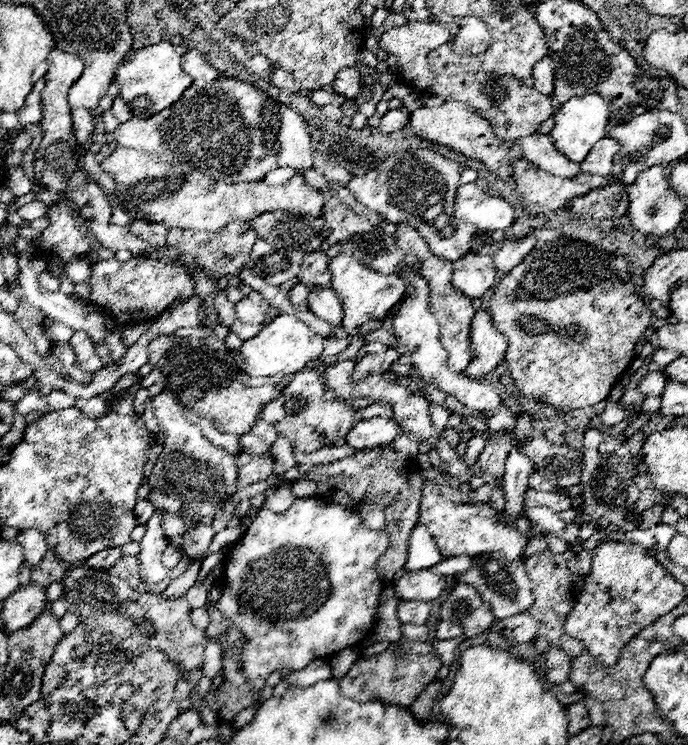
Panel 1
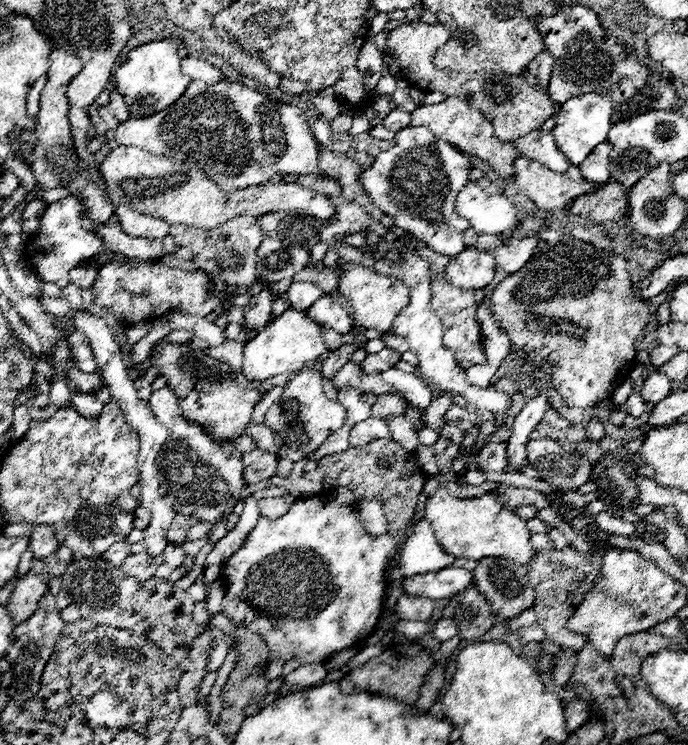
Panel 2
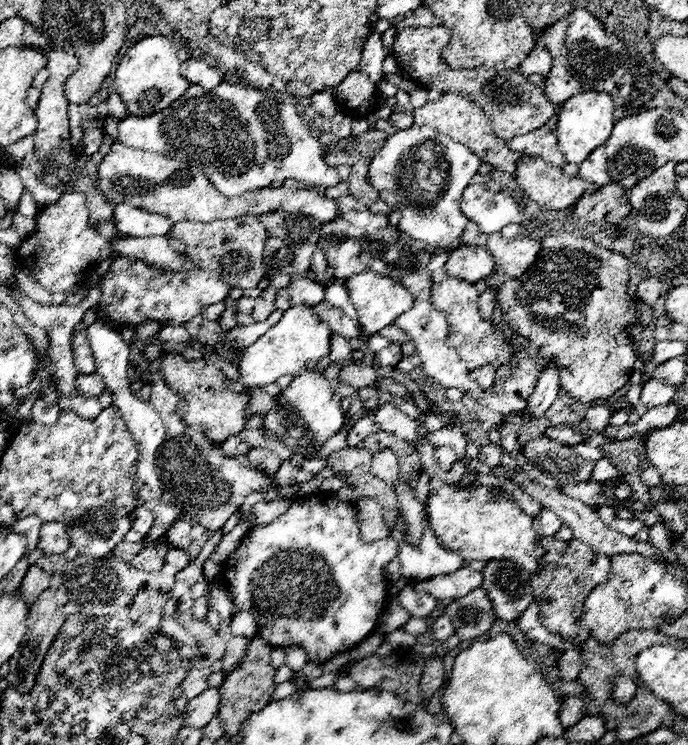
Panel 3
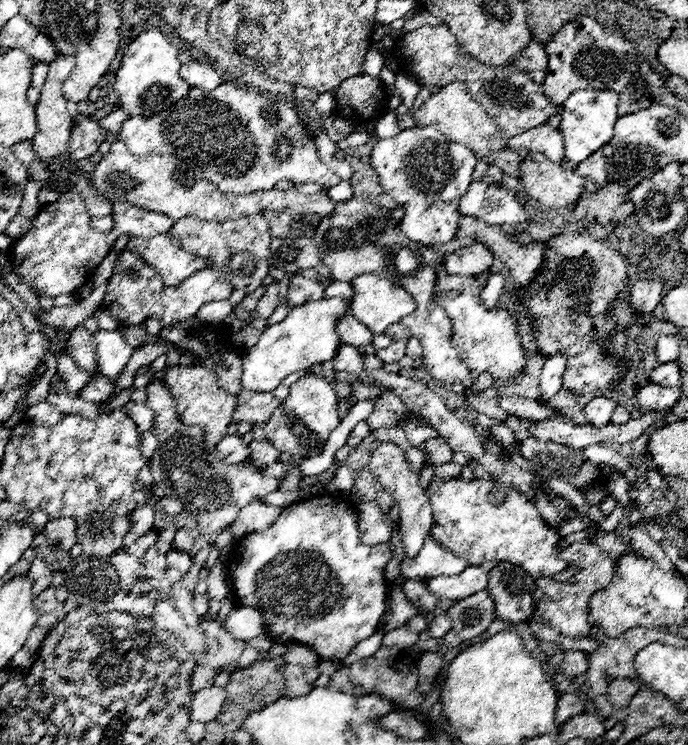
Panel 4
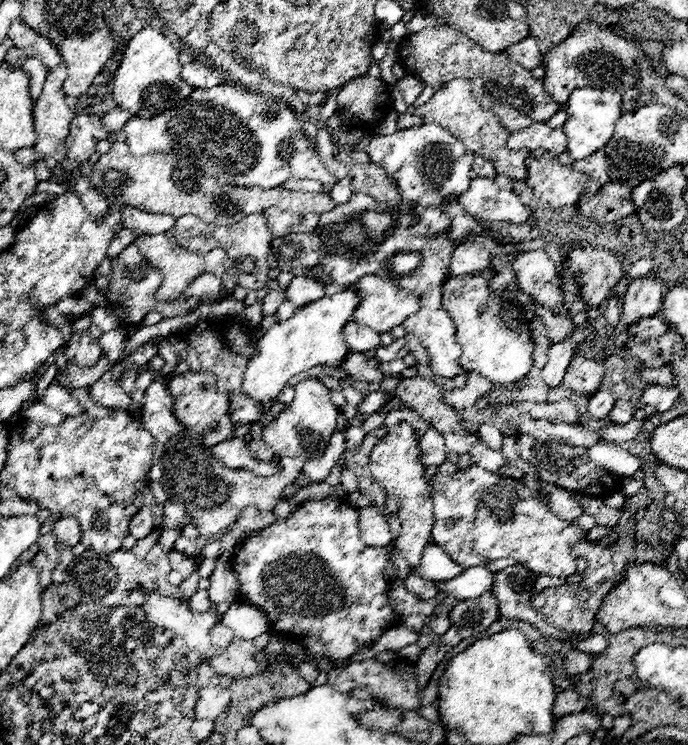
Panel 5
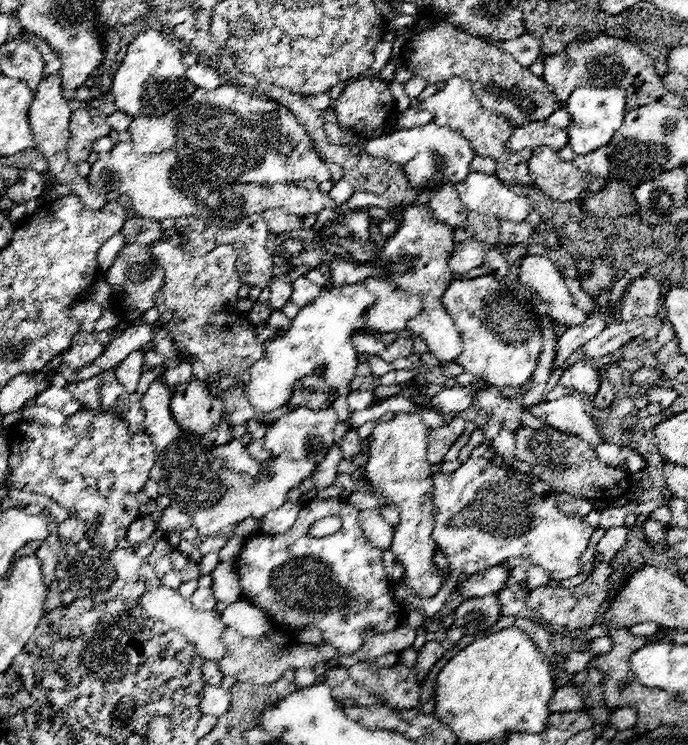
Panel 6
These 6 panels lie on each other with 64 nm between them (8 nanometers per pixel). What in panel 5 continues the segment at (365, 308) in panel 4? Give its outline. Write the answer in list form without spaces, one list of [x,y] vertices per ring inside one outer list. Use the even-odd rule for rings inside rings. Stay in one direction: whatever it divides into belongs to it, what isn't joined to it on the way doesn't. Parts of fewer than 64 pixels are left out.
[[[364,276],[354,286],[360,296],[354,320],[378,334],[402,324],[420,308],[414,294],[398,288],[390,278]]]

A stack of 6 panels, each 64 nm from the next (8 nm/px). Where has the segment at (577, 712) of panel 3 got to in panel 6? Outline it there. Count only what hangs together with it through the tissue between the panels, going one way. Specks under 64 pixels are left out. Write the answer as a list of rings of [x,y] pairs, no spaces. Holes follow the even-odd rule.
[[[562,686],[554,692],[550,712],[582,712],[584,700],[574,686]]]

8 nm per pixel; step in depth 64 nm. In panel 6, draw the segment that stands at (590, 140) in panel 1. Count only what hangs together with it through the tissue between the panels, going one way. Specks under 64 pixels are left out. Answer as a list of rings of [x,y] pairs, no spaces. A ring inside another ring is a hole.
[[[580,86],[566,100],[566,110],[572,122],[566,126],[568,144],[576,156],[590,154],[610,142],[614,132],[620,128],[620,122],[626,114],[626,92],[620,88],[596,88],[596,86]]]

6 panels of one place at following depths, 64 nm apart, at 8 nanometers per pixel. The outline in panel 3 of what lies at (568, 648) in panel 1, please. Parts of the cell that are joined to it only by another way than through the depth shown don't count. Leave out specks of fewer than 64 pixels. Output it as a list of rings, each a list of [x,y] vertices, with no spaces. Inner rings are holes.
[[[572,540],[562,552],[548,552],[542,556],[542,566],[530,576],[534,598],[540,602],[540,620],[552,632],[564,640],[582,644],[588,640],[588,630],[578,626],[582,604],[586,596],[604,580],[608,580],[610,560],[604,554],[596,554],[590,546],[580,540]],[[562,558],[562,560],[560,560]],[[560,560],[560,562],[556,562]],[[584,564],[584,566],[582,566]],[[562,572],[562,574],[560,574]]]

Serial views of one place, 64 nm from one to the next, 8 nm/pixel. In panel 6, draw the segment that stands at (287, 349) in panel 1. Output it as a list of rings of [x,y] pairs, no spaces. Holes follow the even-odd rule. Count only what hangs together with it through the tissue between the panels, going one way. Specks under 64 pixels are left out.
[[[362,282],[334,286],[332,290],[324,288],[316,302],[300,308],[296,318],[292,318],[290,328],[280,328],[276,338],[268,338],[264,342],[264,356],[250,366],[250,382],[242,386],[250,404],[258,412],[272,412],[284,406],[294,384],[304,376],[312,376],[312,372],[320,366],[326,368],[324,380],[342,396],[346,396],[350,392],[348,384],[358,362],[358,354],[350,344],[350,334],[366,328],[362,314],[370,304],[372,294],[364,288]]]

